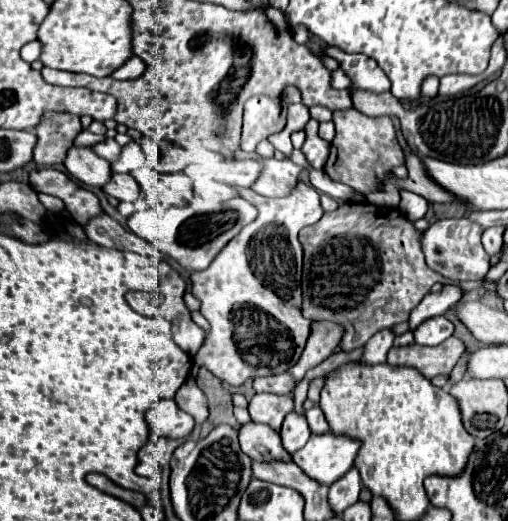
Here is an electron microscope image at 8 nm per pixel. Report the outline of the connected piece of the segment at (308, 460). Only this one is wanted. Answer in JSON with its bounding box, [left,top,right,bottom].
[291,432,357,486]

